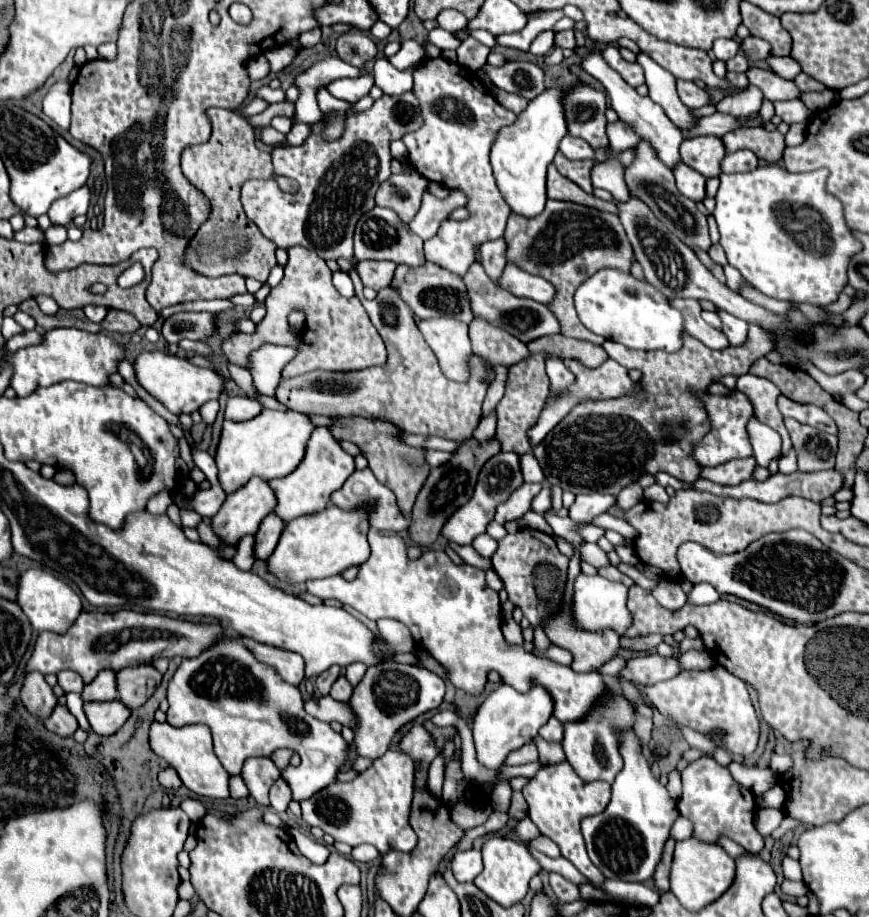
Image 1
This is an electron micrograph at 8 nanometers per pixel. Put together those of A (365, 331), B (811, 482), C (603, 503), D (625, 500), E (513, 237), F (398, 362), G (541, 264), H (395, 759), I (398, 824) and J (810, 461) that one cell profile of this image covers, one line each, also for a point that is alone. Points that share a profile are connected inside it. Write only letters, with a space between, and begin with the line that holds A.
A
B
C
D
E G
F
H I
J

